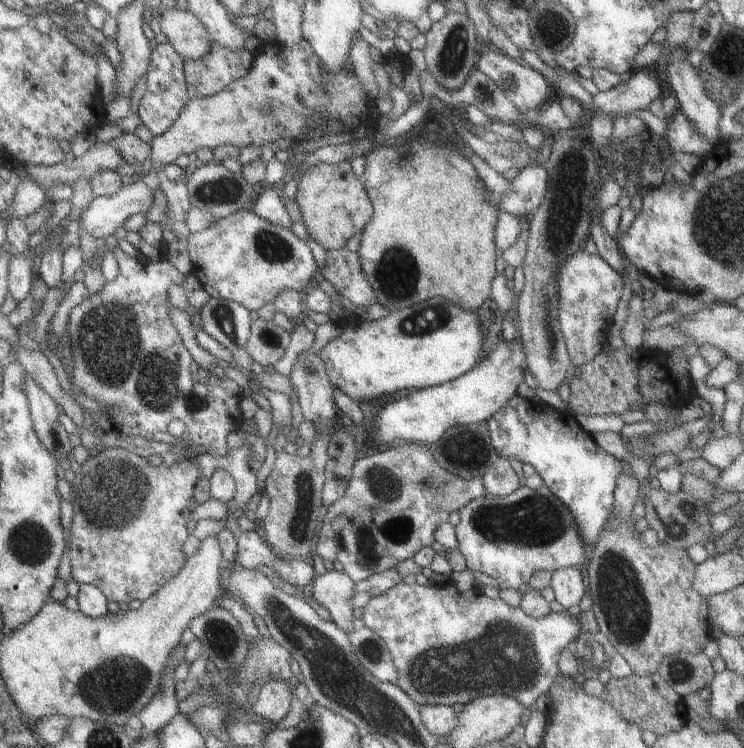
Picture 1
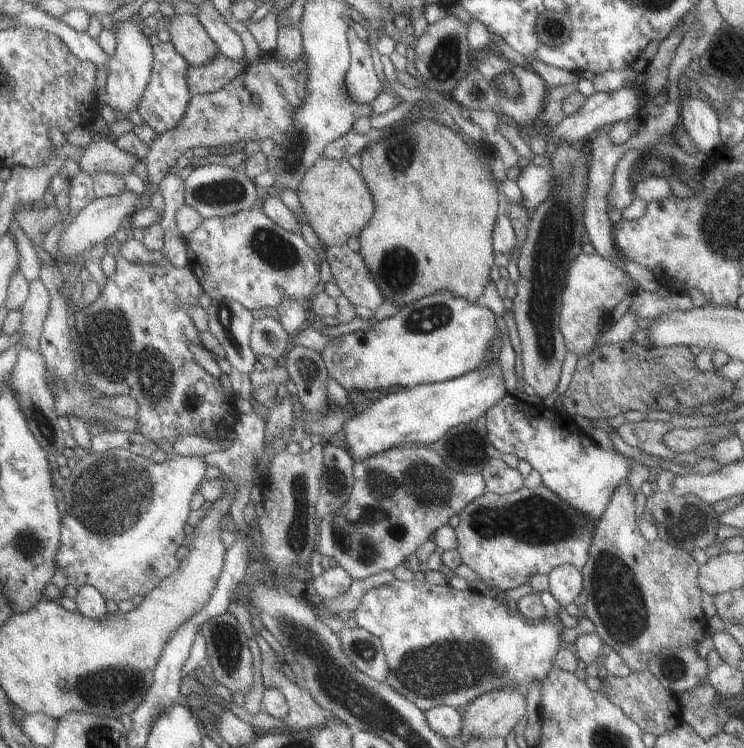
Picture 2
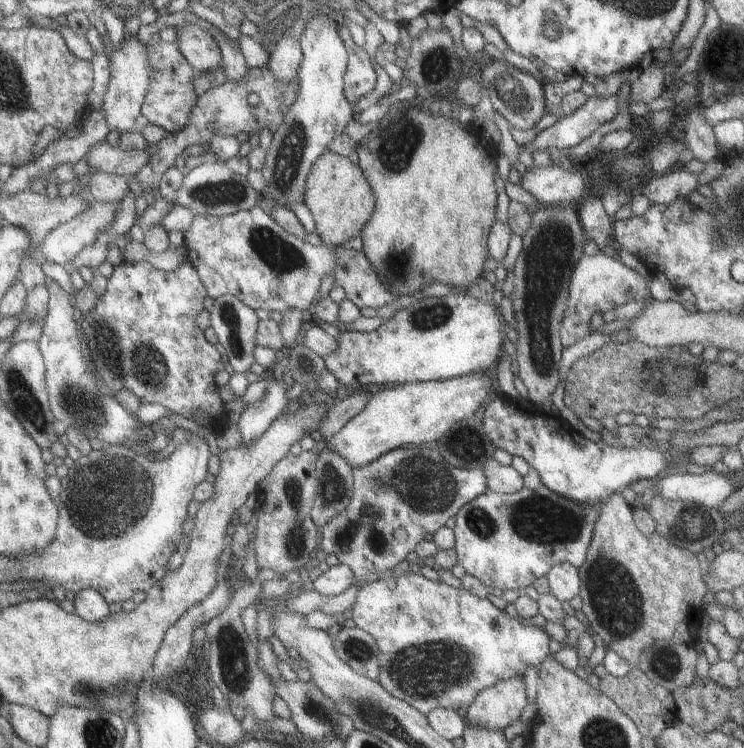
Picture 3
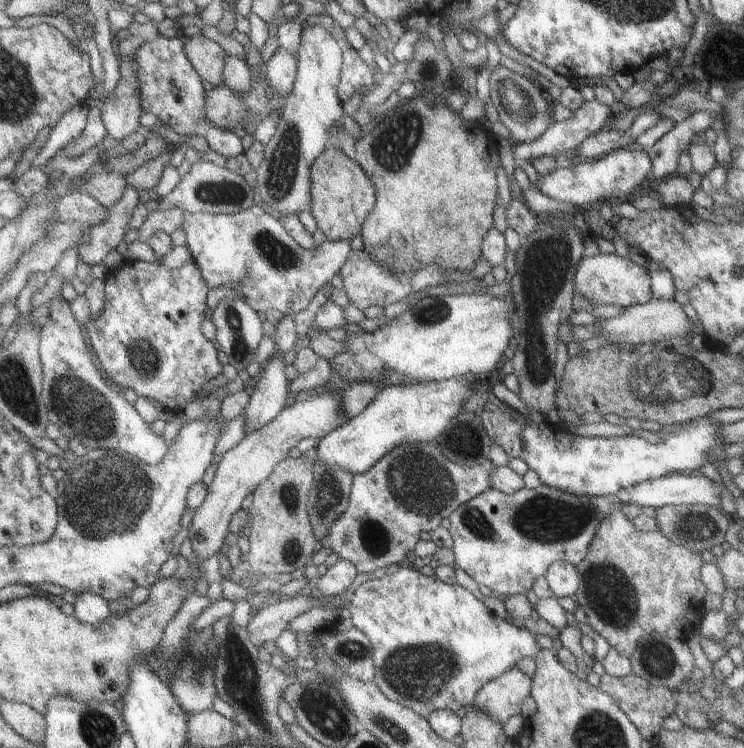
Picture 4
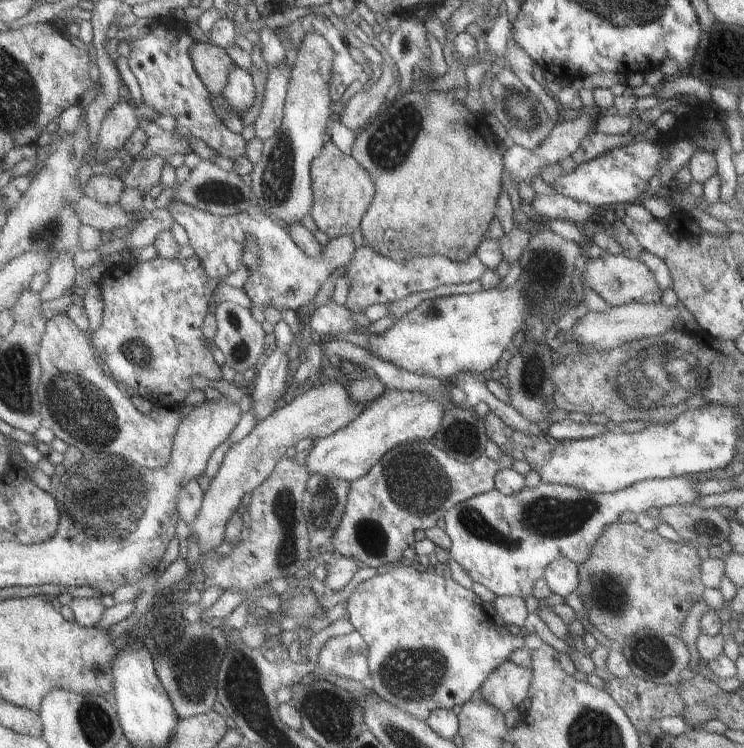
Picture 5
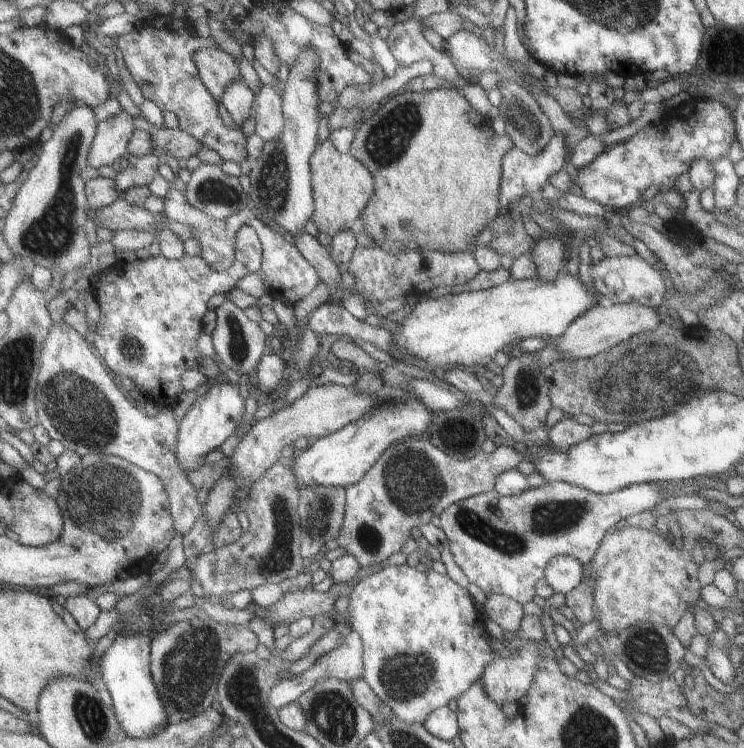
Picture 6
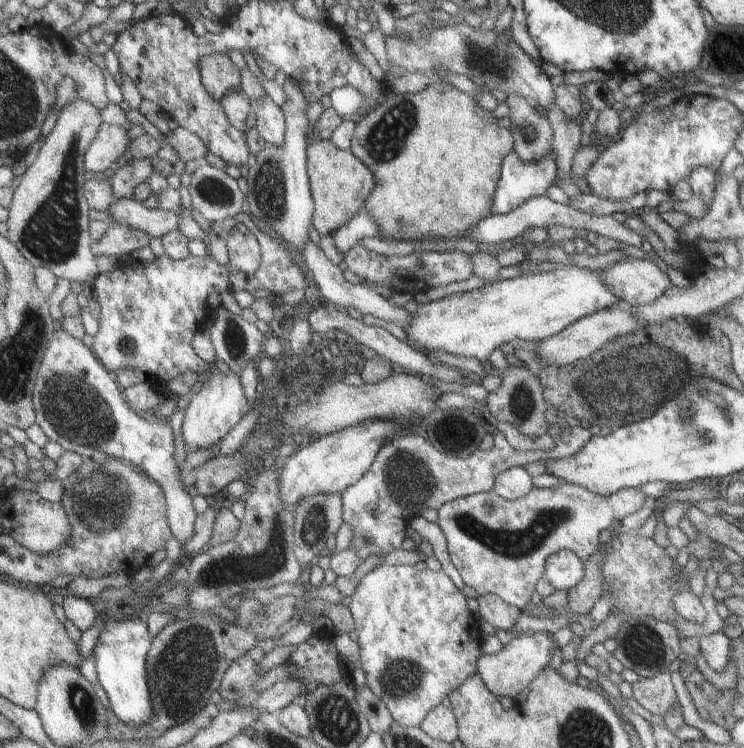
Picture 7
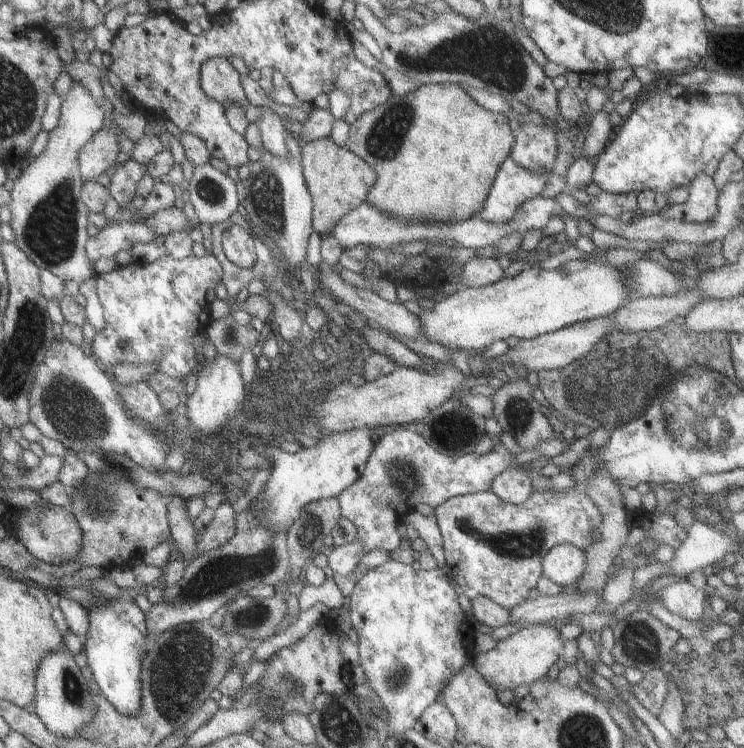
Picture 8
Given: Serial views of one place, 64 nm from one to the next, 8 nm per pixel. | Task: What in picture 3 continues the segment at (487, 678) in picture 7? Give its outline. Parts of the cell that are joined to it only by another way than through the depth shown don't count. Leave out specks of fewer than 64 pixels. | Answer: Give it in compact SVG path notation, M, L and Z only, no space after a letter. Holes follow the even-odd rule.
M522 677L498 681L482 689L467 706L468 725L502 731L517 721L527 703L527 688Z

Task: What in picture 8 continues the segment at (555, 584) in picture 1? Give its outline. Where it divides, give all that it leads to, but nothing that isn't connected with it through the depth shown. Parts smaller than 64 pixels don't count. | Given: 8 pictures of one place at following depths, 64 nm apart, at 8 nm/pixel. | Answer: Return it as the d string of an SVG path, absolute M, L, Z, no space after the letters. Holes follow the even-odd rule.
M556 545L543 556L543 575L561 587L578 582L585 569L586 555L574 545Z

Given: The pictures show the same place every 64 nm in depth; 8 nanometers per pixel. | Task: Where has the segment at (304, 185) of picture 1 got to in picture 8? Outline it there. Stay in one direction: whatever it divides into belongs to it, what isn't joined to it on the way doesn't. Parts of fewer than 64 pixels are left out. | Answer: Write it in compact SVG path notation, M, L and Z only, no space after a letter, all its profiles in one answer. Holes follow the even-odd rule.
M329 136L303 143L301 157L303 175L313 202L313 231L321 236L329 235L346 213L352 212L365 201L376 182L376 173L365 160L350 149L337 146Z

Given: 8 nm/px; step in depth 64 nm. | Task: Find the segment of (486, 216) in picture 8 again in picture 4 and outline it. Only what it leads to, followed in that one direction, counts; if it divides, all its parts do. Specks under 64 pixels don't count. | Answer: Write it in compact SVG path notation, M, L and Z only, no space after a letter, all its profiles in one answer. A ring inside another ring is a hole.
M596 99L584 101L584 104L579 109L576 109L570 118L564 121L550 122L547 130L537 139L527 143L518 142L514 144L515 168L522 168L523 162L531 162L533 164L535 158L542 156L558 158L561 154L565 154L566 150L577 148L583 140L586 140L608 124L613 115L610 107L610 105L601 103Z

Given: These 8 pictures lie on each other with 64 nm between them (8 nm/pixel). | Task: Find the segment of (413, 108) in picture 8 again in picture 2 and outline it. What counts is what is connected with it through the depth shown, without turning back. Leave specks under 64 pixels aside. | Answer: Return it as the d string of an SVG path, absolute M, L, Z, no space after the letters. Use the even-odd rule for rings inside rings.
M423 114L417 115L416 119L412 121L403 121L400 119L394 124L394 129L390 136L370 143L360 152L361 177L365 180L366 186L372 193L375 209L368 224L360 231L359 253L363 256L372 280L375 280L376 286L381 290L382 296L386 301L390 301L398 308L409 305L411 302L422 297L435 295L439 291L448 291L454 296L476 303L478 297L485 291L486 285L491 281L490 268L493 266L496 256L492 244L492 235L500 206L498 205L499 194L495 187L496 182L494 182L491 168L487 164L487 158L490 155L483 151L484 143L479 142L481 148L476 149L468 141L465 141L460 133L457 133L448 126L434 122L430 118L424 117Z

